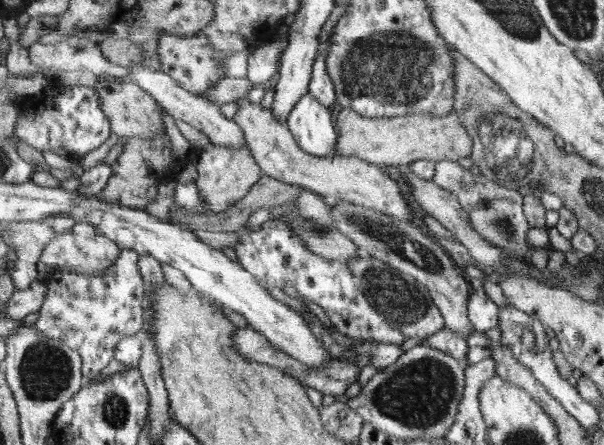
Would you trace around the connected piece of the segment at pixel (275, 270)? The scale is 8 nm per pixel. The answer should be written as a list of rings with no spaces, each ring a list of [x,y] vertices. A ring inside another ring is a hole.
[[[273,219],[264,221],[260,230],[242,236],[235,250],[241,265],[268,291],[275,287],[283,289],[286,284],[294,286],[300,296],[318,304],[326,312],[334,328],[341,334],[396,345],[406,339],[401,330],[394,329],[377,313],[376,307],[366,299],[351,277],[346,263],[327,261],[314,255],[286,222]]]

